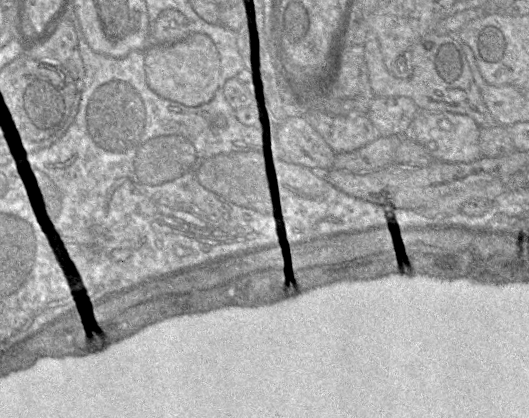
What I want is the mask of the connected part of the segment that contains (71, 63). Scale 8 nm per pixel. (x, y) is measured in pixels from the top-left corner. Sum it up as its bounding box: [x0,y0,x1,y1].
[23,18,85,93]

